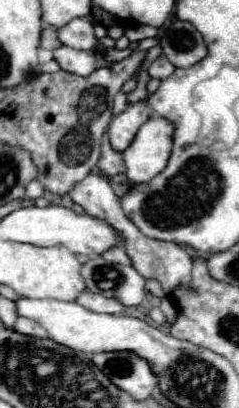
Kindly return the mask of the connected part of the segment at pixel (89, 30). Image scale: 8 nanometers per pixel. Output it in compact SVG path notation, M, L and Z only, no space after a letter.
M75 18L63 28L59 28L59 40L69 48L79 50L97 50L99 46L99 40L93 32L93 24L89 18Z

